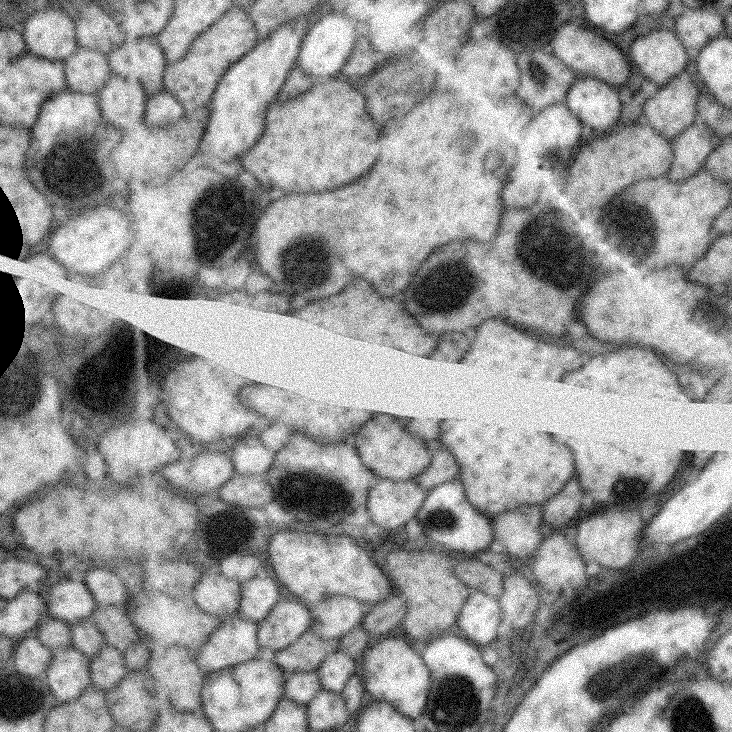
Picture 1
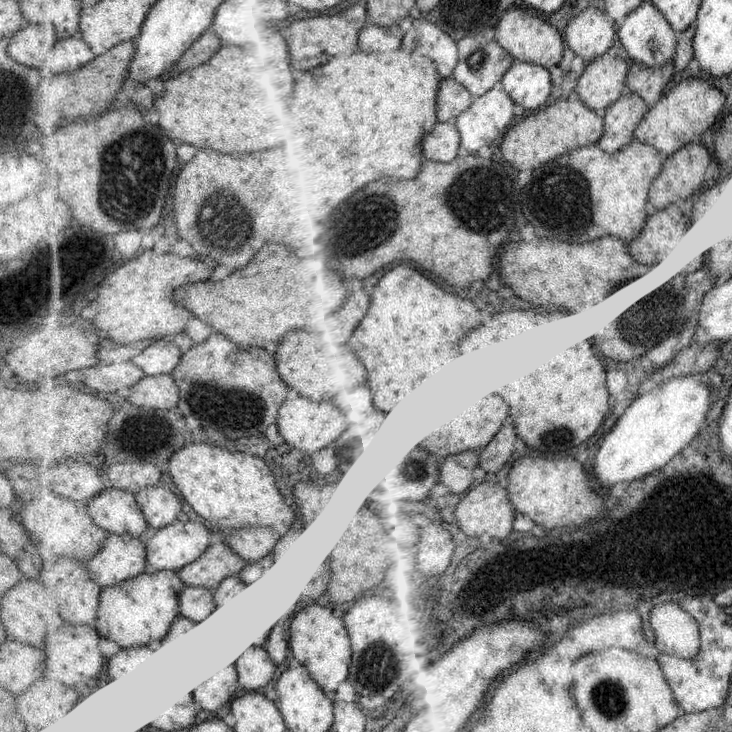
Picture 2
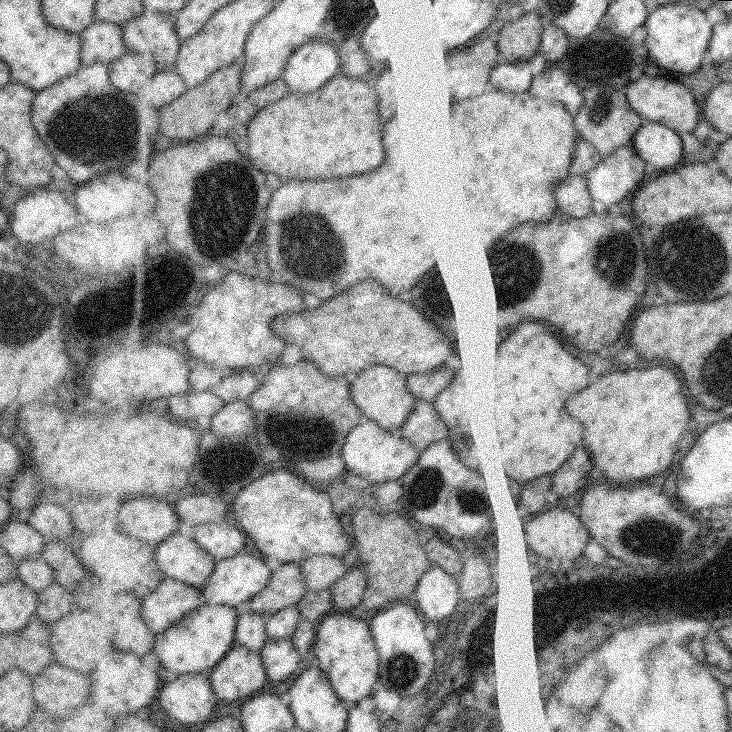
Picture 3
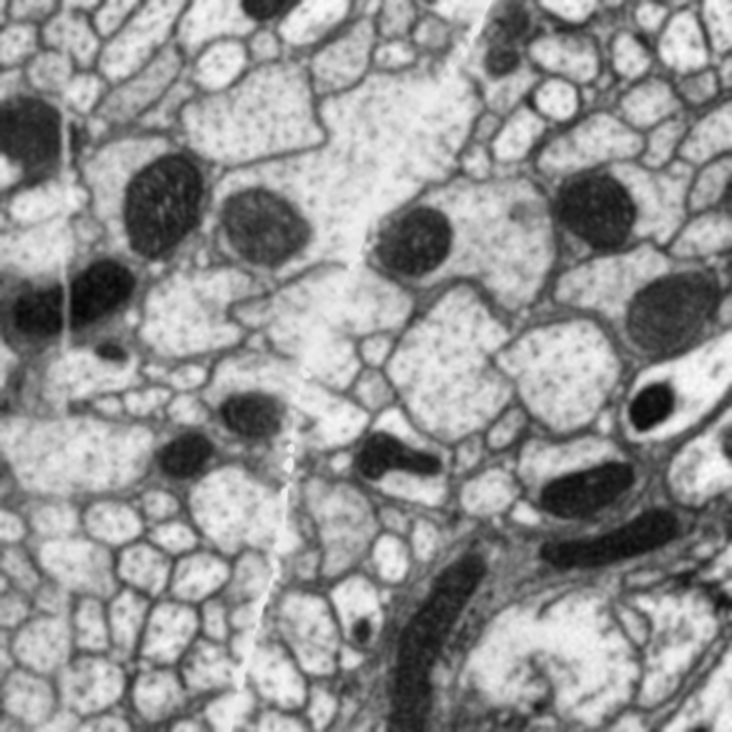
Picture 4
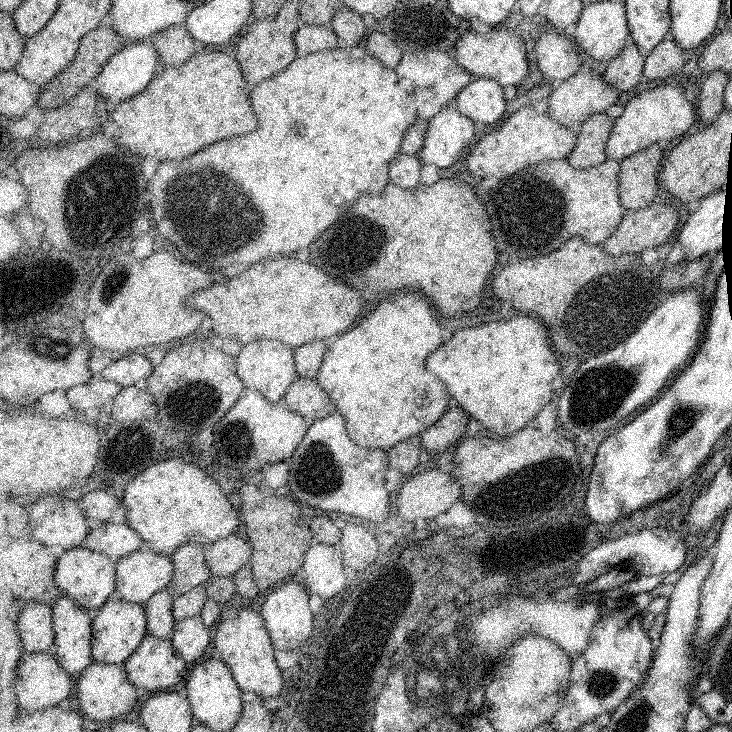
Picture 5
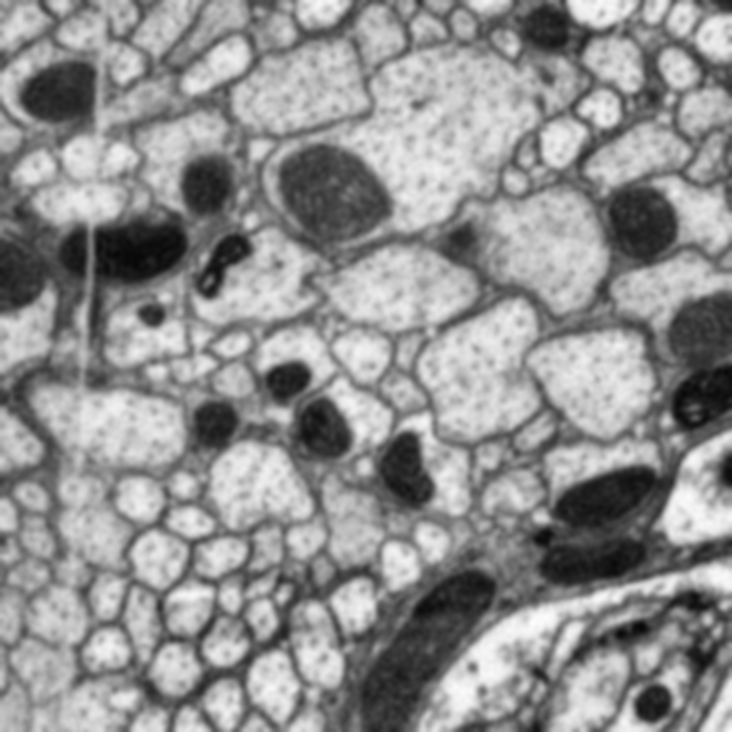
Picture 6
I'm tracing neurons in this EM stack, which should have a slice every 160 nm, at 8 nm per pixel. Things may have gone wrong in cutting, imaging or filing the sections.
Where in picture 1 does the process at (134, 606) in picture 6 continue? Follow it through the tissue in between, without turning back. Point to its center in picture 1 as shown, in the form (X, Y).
(237, 641)

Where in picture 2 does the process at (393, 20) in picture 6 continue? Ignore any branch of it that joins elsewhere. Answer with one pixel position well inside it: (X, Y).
(315, 41)

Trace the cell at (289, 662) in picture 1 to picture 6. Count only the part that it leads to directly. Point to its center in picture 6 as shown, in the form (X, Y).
(269, 552)

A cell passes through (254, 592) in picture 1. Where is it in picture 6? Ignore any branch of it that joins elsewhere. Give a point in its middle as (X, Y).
(190, 522)

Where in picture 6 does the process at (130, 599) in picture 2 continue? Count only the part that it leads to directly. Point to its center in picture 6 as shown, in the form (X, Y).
(189, 610)

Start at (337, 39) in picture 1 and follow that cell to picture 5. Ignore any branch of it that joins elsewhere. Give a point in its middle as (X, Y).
(131, 71)

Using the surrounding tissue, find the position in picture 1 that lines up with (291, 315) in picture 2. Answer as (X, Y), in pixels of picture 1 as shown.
(388, 341)

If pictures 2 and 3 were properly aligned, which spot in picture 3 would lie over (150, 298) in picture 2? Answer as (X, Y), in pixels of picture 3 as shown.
(225, 325)

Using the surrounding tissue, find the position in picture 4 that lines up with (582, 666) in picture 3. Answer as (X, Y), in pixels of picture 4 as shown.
(504, 627)

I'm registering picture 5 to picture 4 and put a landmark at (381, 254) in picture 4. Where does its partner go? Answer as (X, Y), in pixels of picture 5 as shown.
(305, 263)

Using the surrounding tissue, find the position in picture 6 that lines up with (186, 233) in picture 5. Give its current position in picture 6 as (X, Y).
(286, 214)

